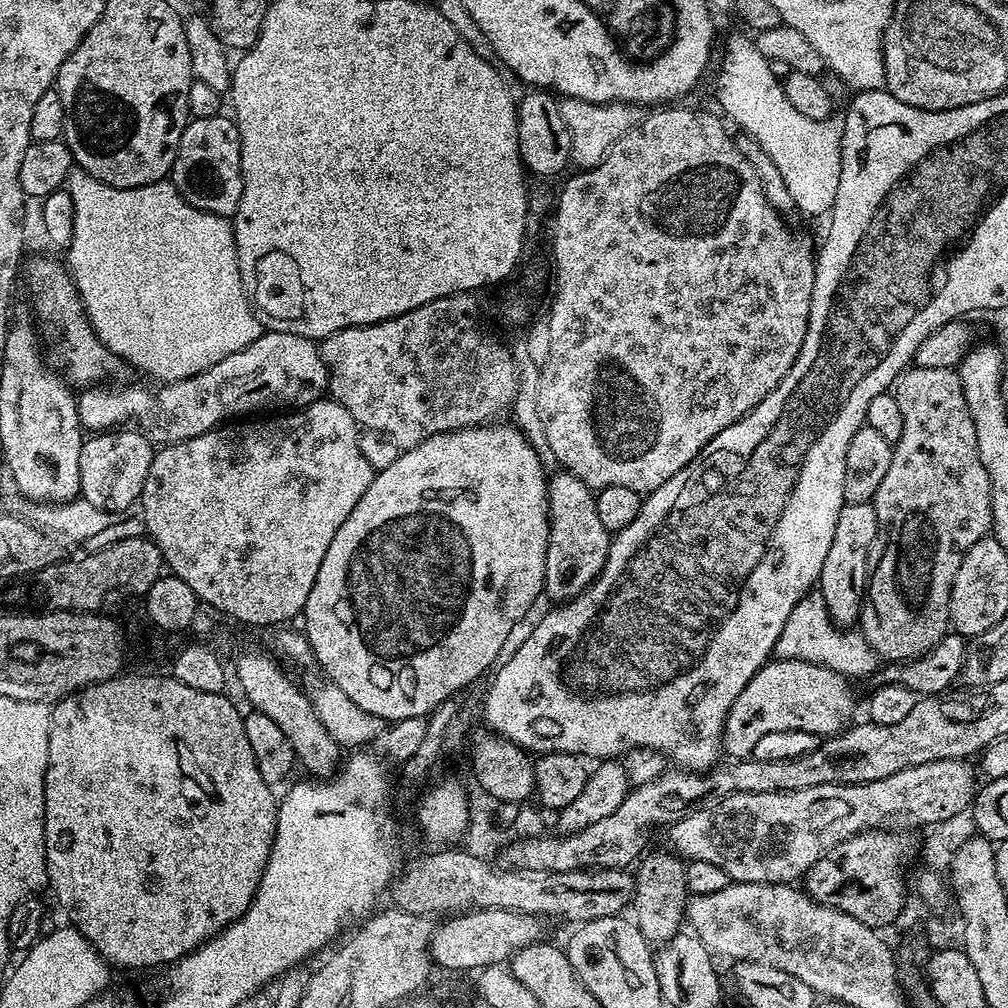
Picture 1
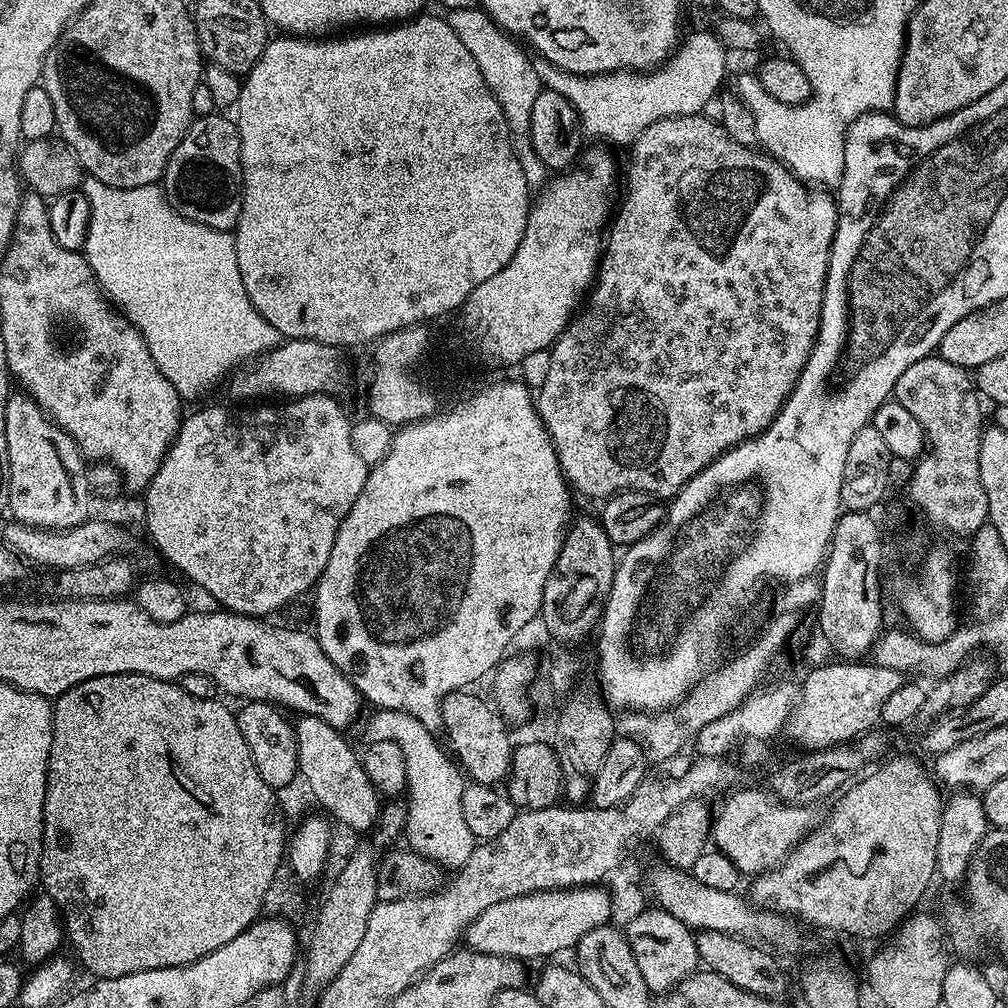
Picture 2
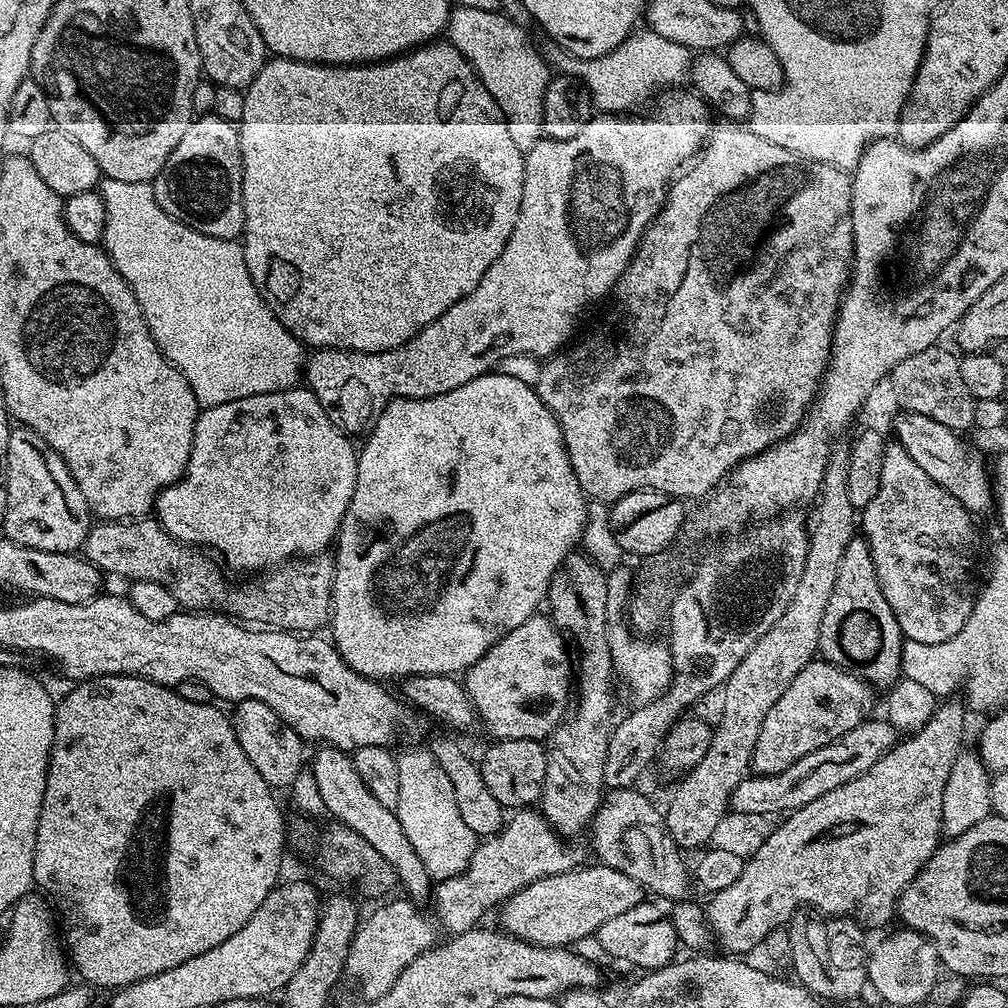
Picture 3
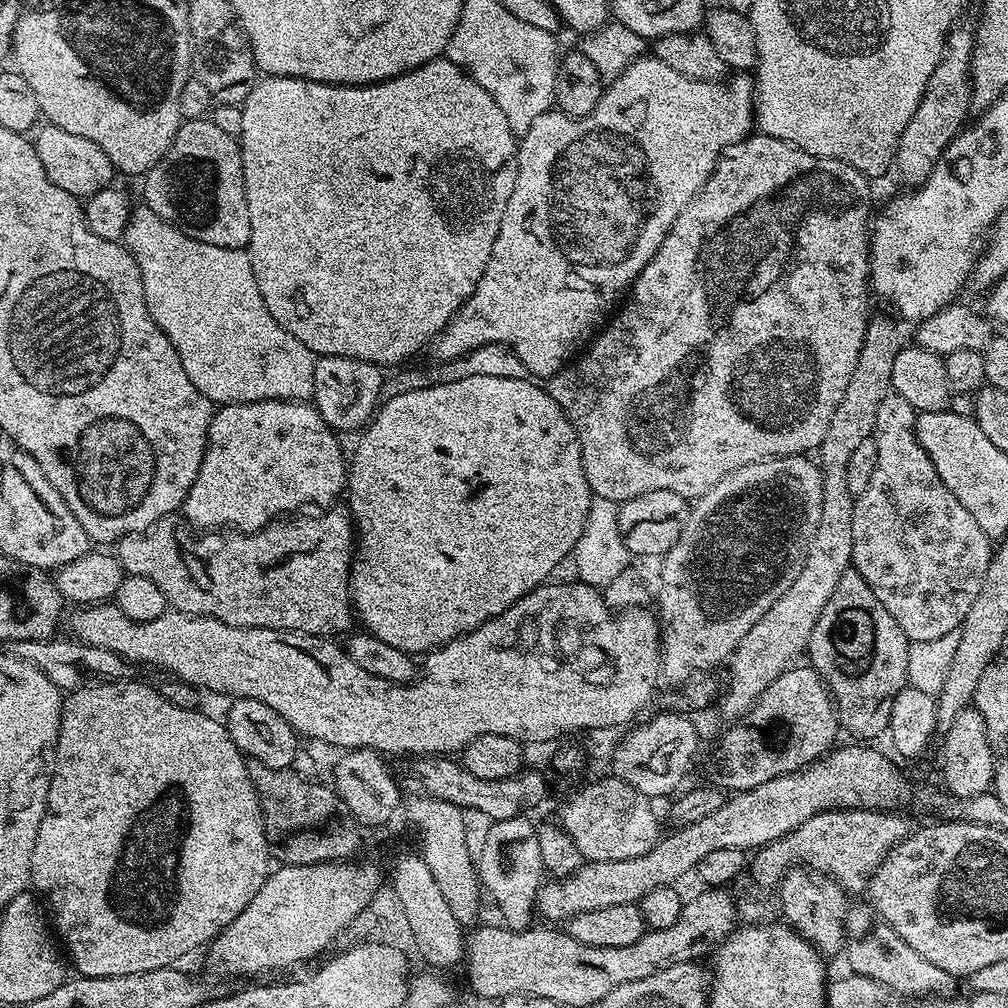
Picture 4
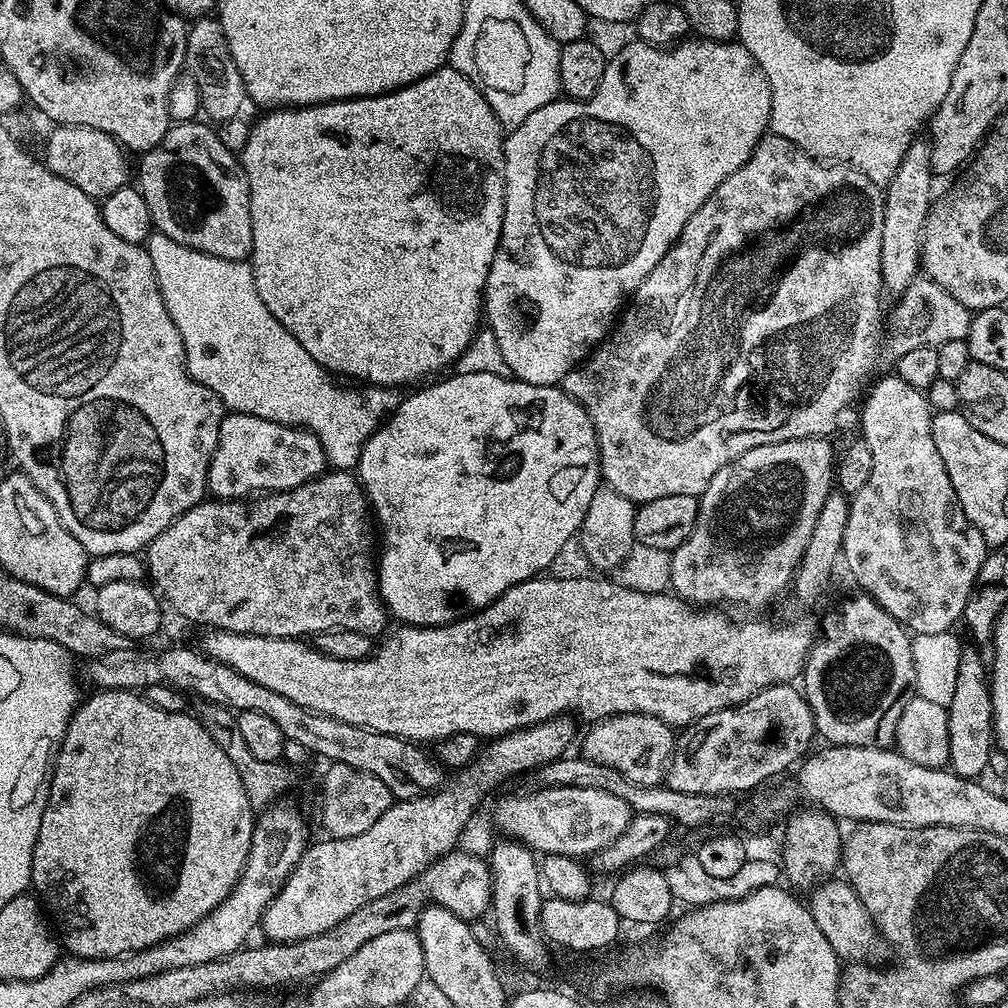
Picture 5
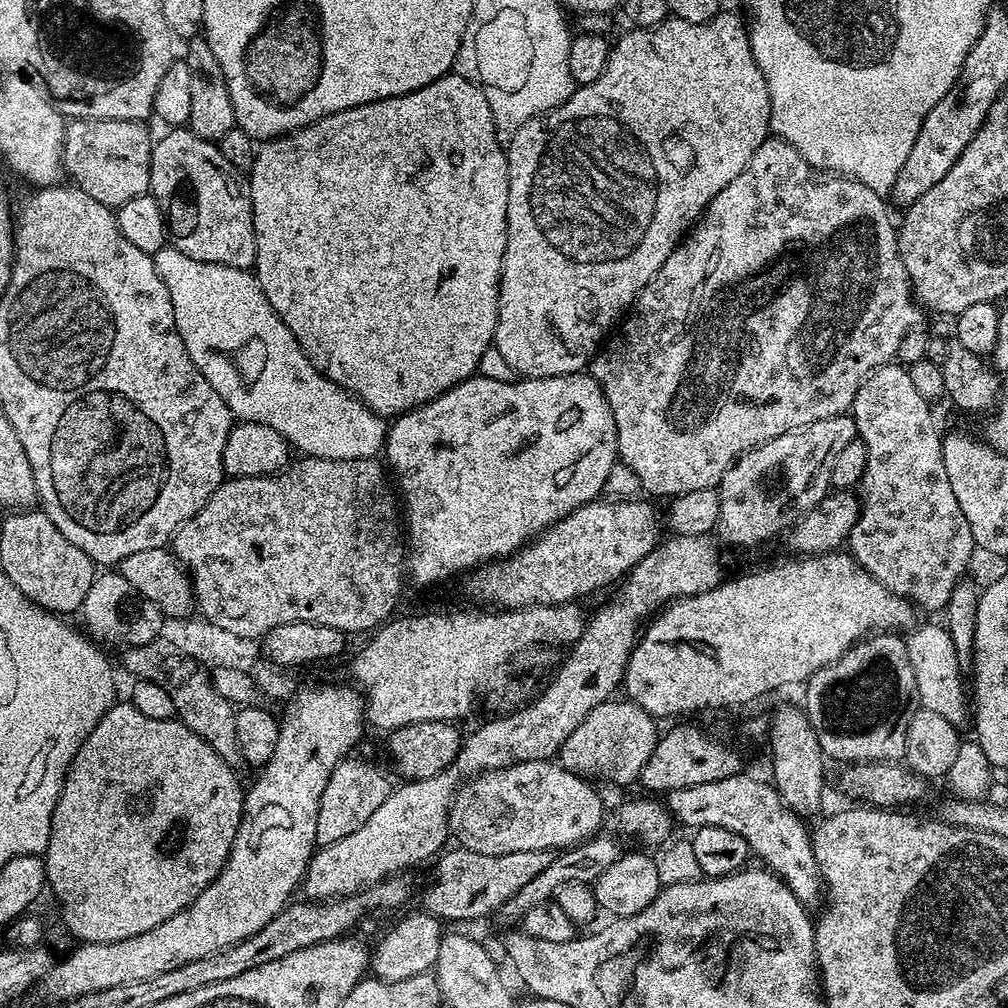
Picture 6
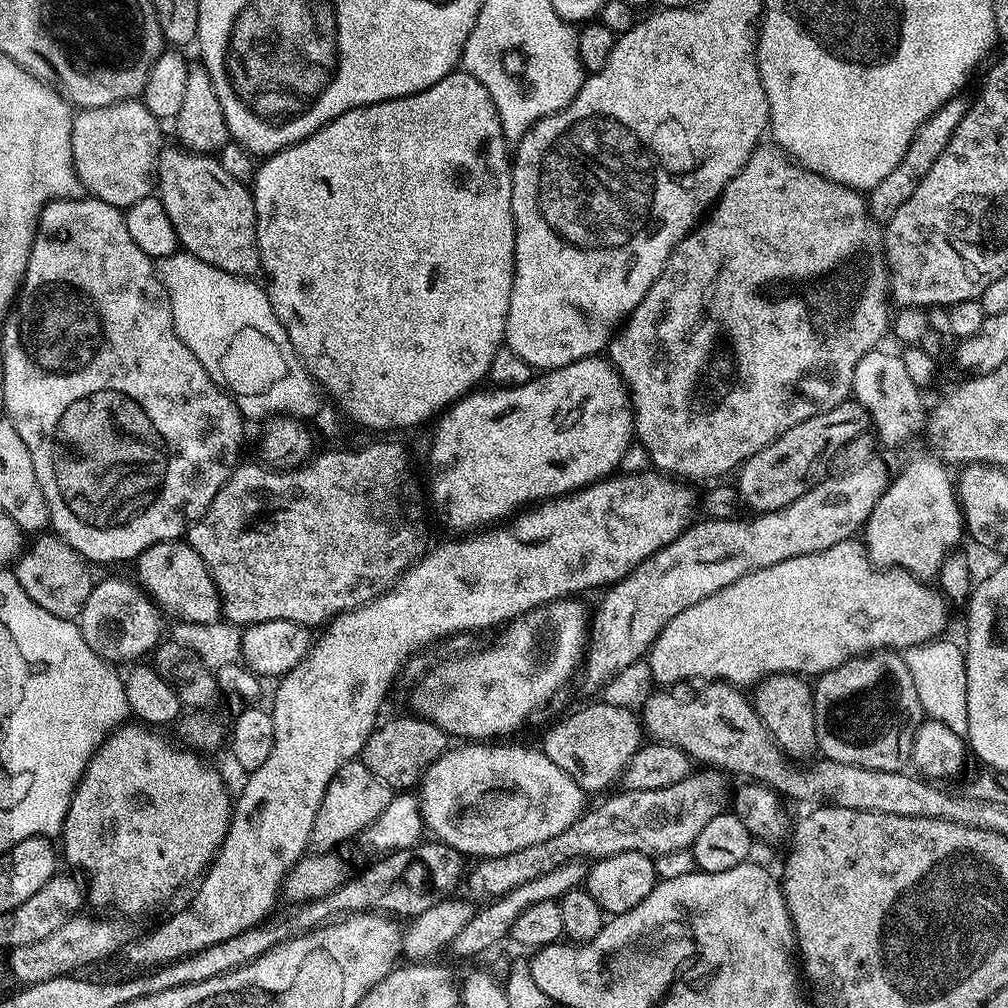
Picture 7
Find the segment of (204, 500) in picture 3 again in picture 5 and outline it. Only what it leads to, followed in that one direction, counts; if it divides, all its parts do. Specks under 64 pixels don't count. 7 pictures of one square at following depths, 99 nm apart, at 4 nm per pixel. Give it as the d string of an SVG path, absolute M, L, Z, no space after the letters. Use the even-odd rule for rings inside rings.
M228 412L218 430L218 446L208 471L208 492L217 500L244 500L257 494L285 492L324 475L326 459L322 442L304 428L291 428L288 424L254 418L254 414Z

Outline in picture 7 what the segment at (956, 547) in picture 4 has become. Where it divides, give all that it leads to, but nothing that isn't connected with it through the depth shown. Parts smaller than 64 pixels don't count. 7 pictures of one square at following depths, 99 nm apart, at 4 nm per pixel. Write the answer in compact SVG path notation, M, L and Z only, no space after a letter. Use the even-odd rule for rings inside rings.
M877 350L868 352L854 370L852 396L868 412L874 435L881 445L900 444L916 436L924 428L924 412L920 409L922 389L914 386L904 365L903 355ZM920 456L910 461L897 476L895 474L888 480L887 488L862 529L862 543L875 567L909 572L921 582L932 582L939 577L942 562L952 555L959 545L956 543L960 535L963 537L966 532L953 477L948 477L947 470L943 468L945 465L933 456Z

